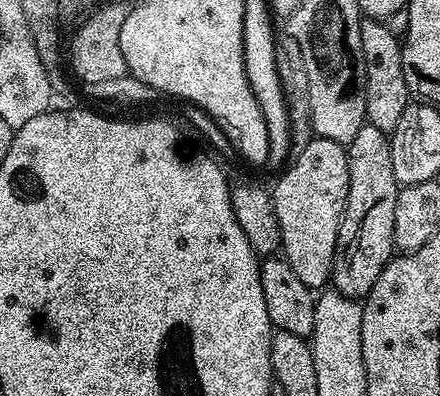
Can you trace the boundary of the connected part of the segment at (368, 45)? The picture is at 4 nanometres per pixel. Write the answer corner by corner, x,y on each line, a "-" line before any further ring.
363,19
360,26
360,50
364,50
366,75
366,123
387,134
394,131
396,122
400,122
400,114
404,114
406,107
412,103
408,82
404,82
402,40
390,26
380,20
367,19

